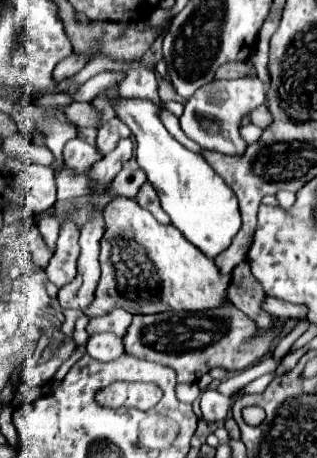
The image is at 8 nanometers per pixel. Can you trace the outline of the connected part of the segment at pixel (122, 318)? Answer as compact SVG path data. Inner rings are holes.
M113 309L109 315L103 317L95 317L87 323L87 335L97 335L97 333L115 333L119 337L125 335L129 323L131 323L131 313L121 311L121 309Z

